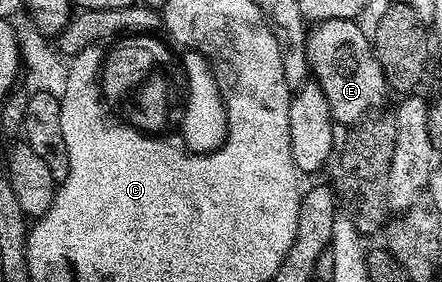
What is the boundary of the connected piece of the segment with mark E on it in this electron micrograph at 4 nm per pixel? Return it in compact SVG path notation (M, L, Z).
M328 19L317 22L306 34L306 55L313 80L323 89L333 120L353 127L371 116L386 101L388 82L371 38L357 20Z

